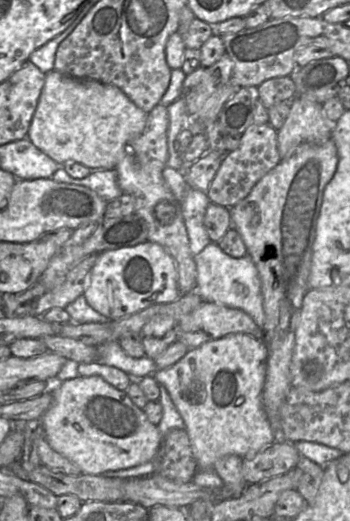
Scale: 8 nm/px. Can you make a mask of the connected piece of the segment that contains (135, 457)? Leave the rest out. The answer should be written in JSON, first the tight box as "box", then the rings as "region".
{"box":[39,376,163,475],"region":[[[77,376],[54,384],[47,391],[53,395],[53,402],[39,422],[49,445],[74,463],[82,474],[102,475],[106,471],[139,466],[151,461],[158,453],[163,437],[157,425],[148,420],[145,412],[131,401],[125,391],[115,388],[102,377]]]}

